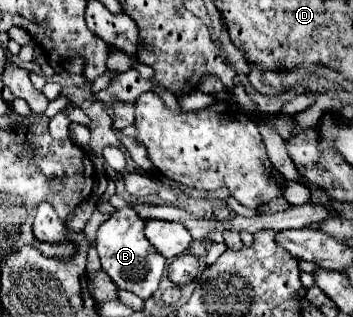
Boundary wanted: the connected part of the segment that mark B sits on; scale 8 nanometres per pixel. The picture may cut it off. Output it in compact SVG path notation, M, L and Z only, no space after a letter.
M130 207L116 209L112 213L112 217L98 227L96 237L98 237L98 245L96 245L98 255L100 255L104 271L110 275L110 279L120 289L128 289L142 299L148 299L150 295L154 295L154 291L158 289L160 277L166 269L166 259L162 255L158 255L158 251L154 251L154 247L150 247L150 241L146 241L144 221L138 217L138 213Z

